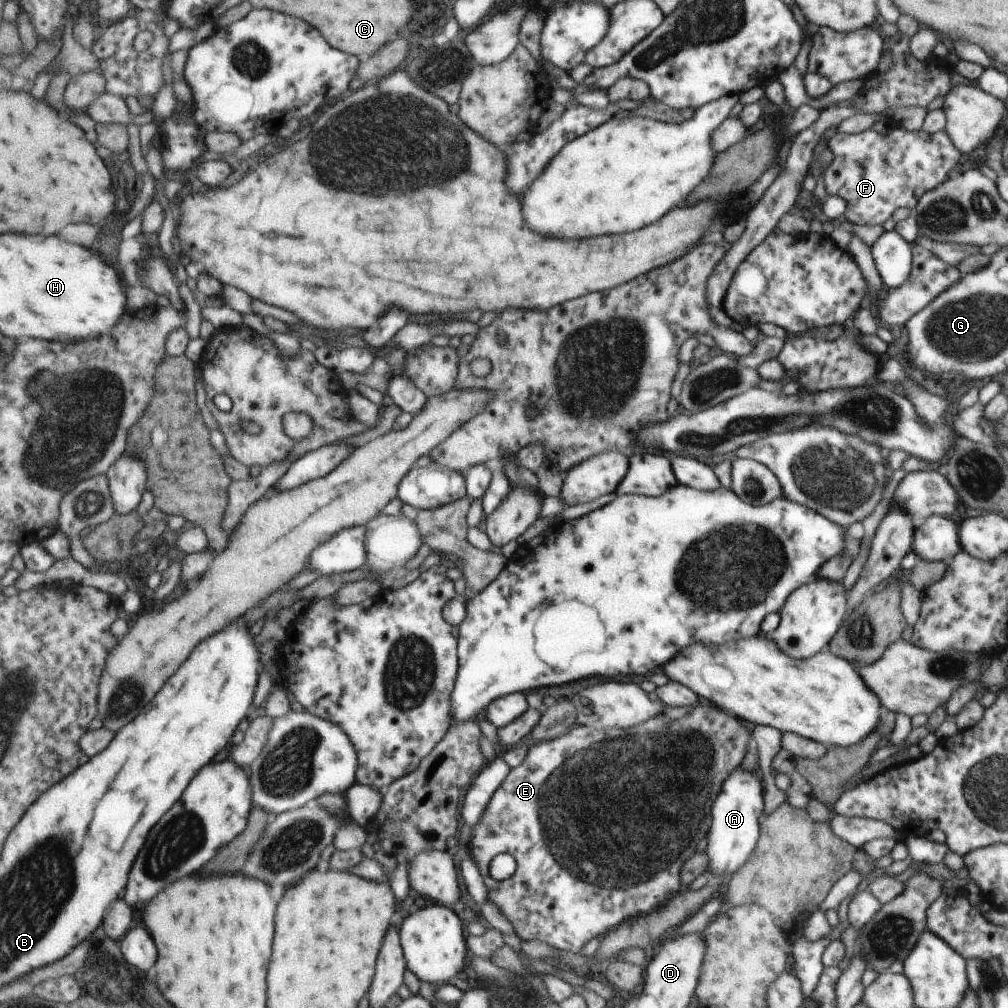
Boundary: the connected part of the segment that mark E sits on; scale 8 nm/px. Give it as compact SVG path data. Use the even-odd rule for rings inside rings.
M703 704L693 706L685 716L665 722L663 726L657 724L659 720L663 720L663 718L657 716L657 720L649 732L639 728L641 732L637 730L635 734L625 734L615 740L603 740L599 744L593 744L593 742L597 742L601 738L601 732L595 732L593 727L575 724L563 736L535 743L530 747L526 761L521 766L510 770L505 782L491 798L480 823L472 833L470 851L484 876L489 900L499 907L505 918L513 924L519 938L523 940L538 939L557 949L577 952L582 946L589 946L589 942L593 942L593 938L605 938L607 932L615 930L615 927L620 924L637 920L641 916L649 916L651 912L661 910L675 894L681 894L681 890L687 888L687 885L681 882L681 866L687 864L687 858L693 856L699 842L701 842L701 848L706 846L709 828L711 828L711 816L713 816L713 802L715 802L717 794L721 792L725 778L733 769L741 765L746 749L751 748L751 740L749 740L747 728L743 728L737 720L733 720L731 716L727 716L725 712L721 712L717 708L703 706ZM661 758L663 758L663 766L653 766L653 762L657 762ZM503 853L512 854L518 862L518 867L517 872L510 879L500 881L491 876L490 864L496 856Z

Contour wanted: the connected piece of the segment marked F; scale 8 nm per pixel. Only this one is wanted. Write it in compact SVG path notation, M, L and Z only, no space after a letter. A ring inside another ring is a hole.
M888 121L889 128L884 134L873 129L865 129L860 134L837 133L827 142L827 150L830 159L822 171L821 180L828 196L839 196L845 201L846 207L842 219L851 224L883 224L896 208L907 207L913 210L917 204L917 198L923 196L928 190L941 184L951 168L958 164L961 158L959 151L952 145L951 139L945 131L927 133L916 130L908 131L903 127L892 125Z

